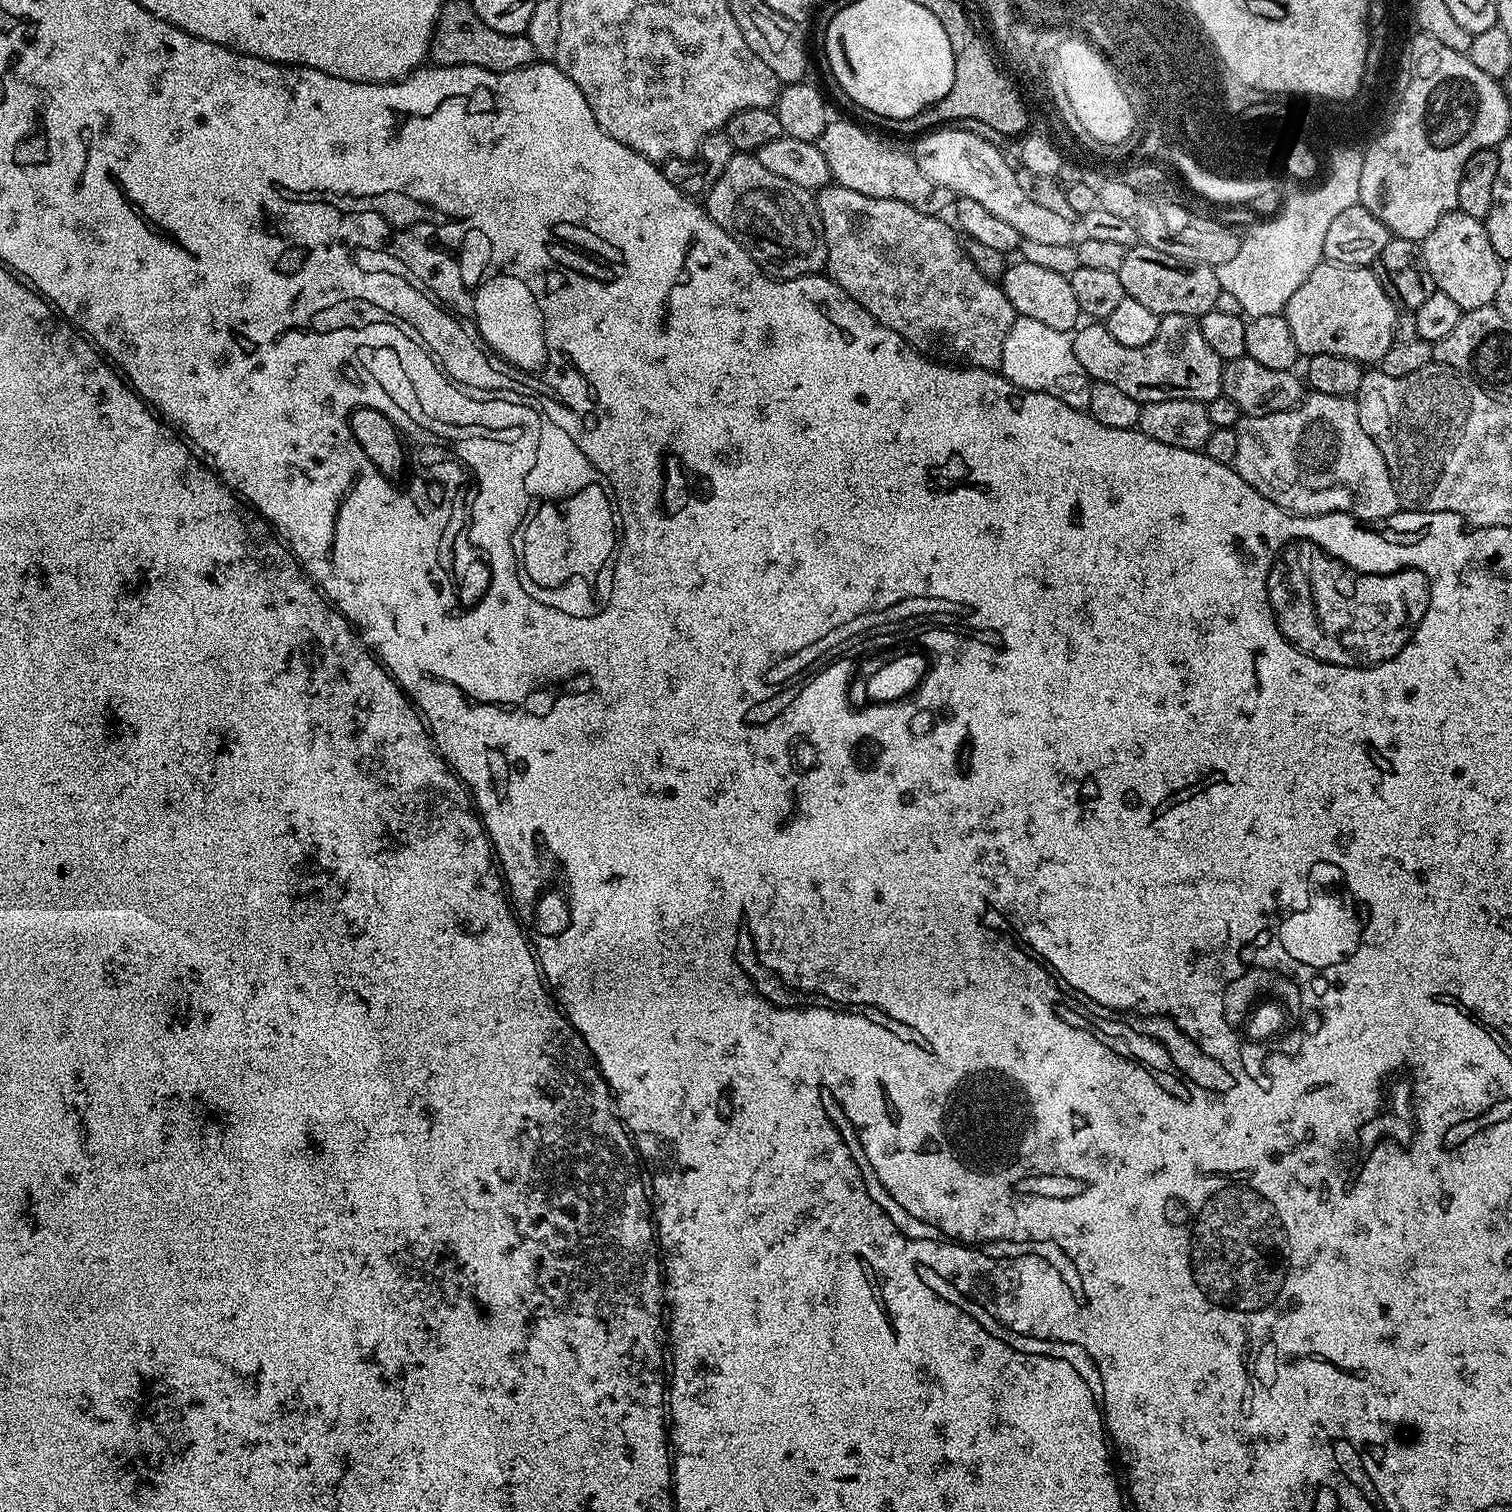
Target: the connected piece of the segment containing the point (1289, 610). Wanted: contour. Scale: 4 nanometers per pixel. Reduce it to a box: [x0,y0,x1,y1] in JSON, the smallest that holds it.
[1264,536,1320,664]

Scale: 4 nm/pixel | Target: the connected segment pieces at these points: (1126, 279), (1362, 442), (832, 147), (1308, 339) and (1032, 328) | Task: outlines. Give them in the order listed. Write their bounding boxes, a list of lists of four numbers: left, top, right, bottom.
[[1119,242,1221,316],[1234,391,1401,522],[818,119,934,212],[1282,262,1397,366],[999,316,1094,410]]

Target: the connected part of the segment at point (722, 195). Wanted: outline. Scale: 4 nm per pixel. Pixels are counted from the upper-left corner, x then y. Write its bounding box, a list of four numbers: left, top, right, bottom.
[706,152,828,280]

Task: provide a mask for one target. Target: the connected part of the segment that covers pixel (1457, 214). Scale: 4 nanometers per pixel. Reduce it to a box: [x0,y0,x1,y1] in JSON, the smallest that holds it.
[1422,210,1504,310]

